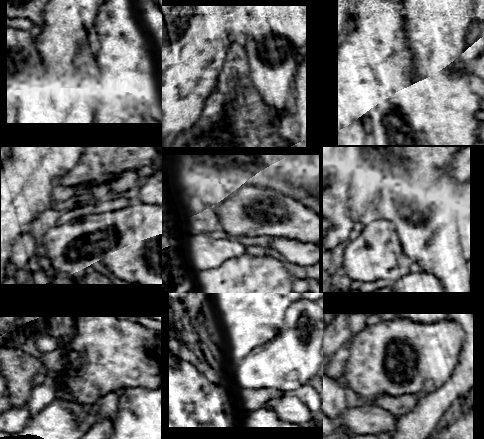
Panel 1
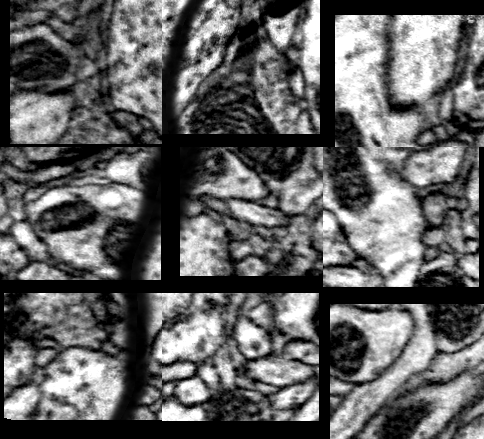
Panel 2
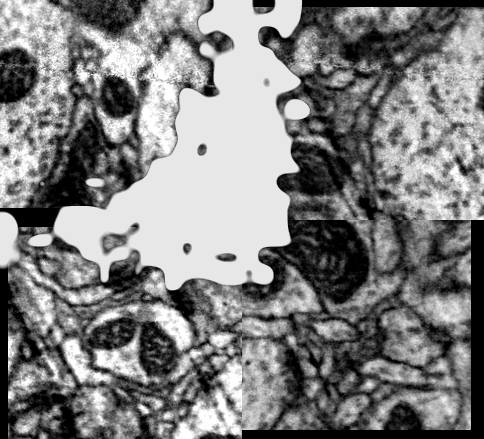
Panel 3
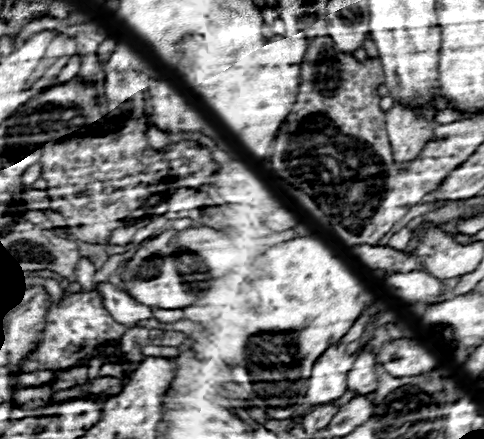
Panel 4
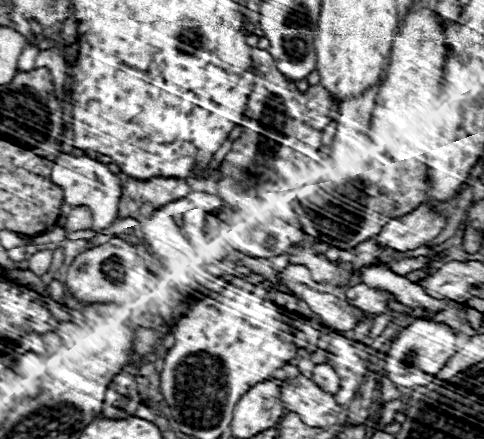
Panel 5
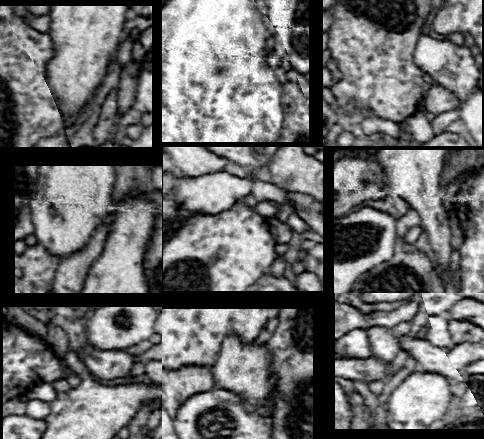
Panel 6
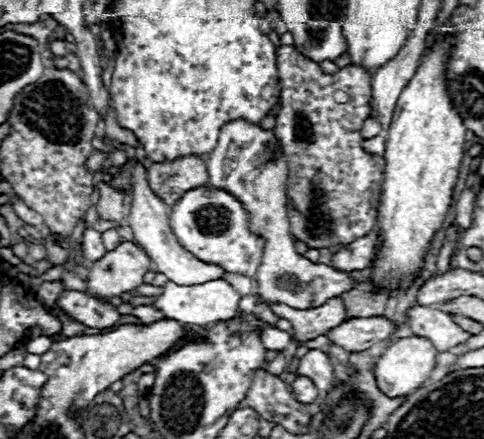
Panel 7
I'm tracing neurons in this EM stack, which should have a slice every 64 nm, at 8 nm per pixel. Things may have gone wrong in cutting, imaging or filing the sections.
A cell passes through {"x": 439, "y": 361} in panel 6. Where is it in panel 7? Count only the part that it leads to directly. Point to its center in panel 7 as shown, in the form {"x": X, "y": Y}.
{"x": 441, "y": 330}

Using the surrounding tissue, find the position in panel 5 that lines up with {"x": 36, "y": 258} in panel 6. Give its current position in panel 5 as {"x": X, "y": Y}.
{"x": 322, "y": 90}

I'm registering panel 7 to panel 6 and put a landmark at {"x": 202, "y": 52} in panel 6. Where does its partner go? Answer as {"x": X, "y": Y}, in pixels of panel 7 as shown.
{"x": 196, "y": 17}

